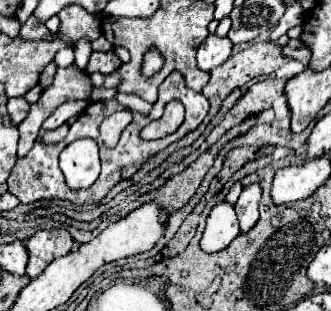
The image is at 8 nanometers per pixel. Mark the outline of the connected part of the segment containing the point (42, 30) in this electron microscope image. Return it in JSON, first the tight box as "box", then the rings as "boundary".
{"box":[19,17,53,41],"boundary":[[[29,17],[27,23],[19,31],[19,37],[25,39],[25,41],[43,41],[45,35],[53,35],[53,33],[45,25],[37,23],[33,17]]]}

